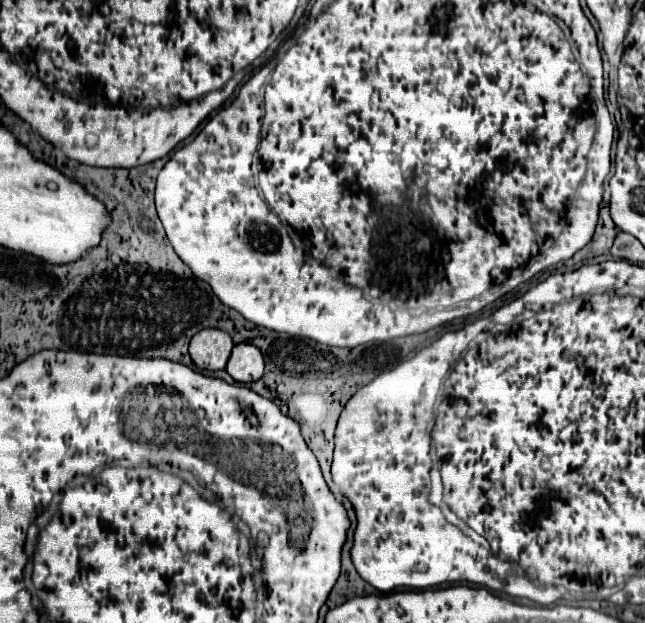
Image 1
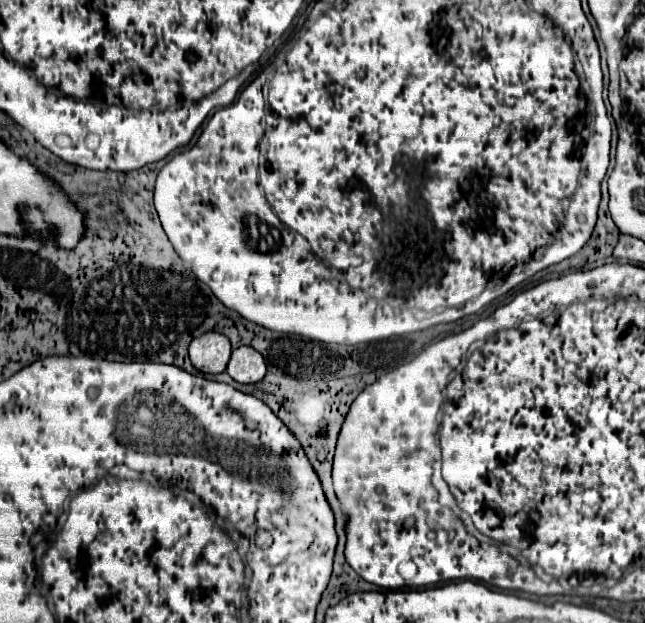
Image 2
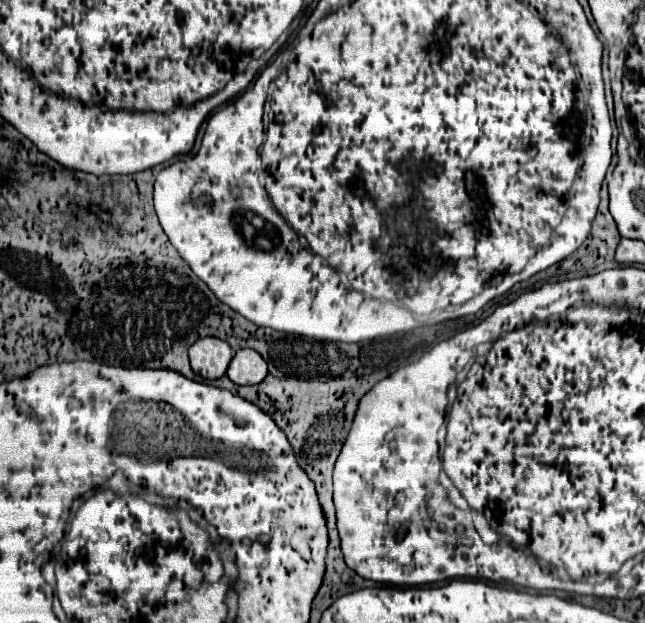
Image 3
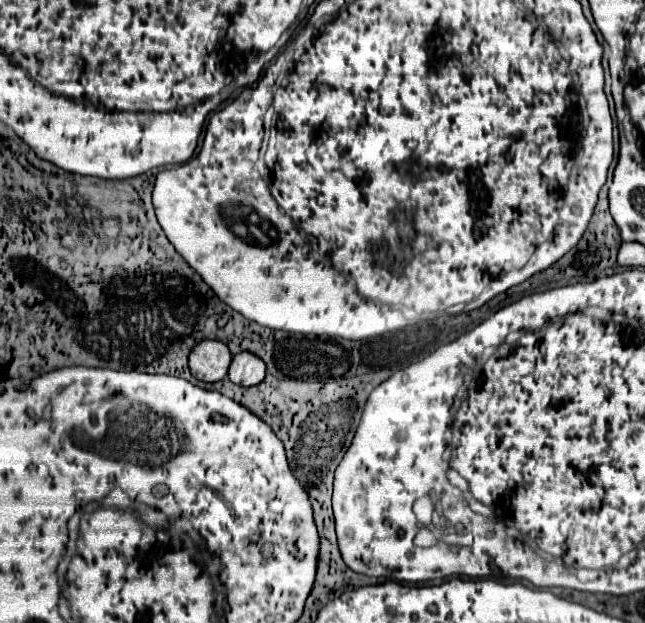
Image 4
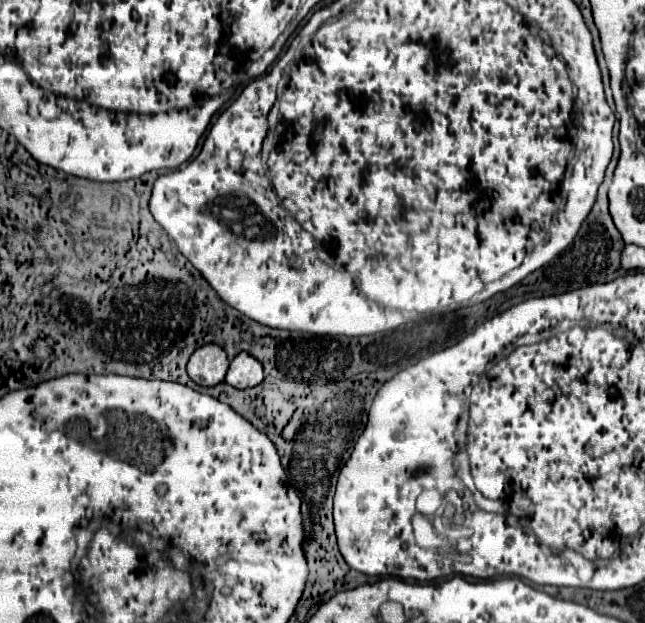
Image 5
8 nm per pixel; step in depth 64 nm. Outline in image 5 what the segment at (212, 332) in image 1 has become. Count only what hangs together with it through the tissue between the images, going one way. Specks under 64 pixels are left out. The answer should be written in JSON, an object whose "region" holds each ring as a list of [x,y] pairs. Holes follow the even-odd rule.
{"region":[[[204,344],[188,360],[188,376],[200,386],[222,384],[228,372],[228,356],[216,344]]]}

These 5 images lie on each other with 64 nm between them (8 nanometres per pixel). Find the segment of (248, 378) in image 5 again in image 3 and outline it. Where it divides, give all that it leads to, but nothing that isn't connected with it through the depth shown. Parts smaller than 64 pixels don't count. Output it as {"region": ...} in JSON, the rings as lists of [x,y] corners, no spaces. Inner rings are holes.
{"region":[[[240,350],[240,352],[234,354],[226,374],[238,386],[260,384],[266,376],[266,362],[254,350]]]}

